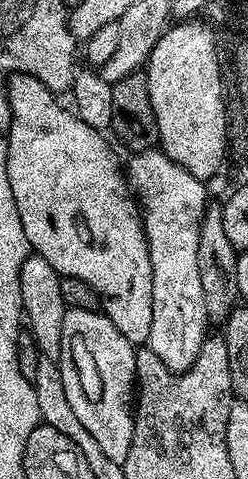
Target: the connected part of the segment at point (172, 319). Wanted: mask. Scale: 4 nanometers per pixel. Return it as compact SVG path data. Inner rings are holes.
M162 149L137 151L130 158L125 163L125 178L142 212L153 269L153 325L149 325L146 346L170 371L188 371L209 334L205 293L197 269L197 237L203 210L209 205L208 184L177 165Z

